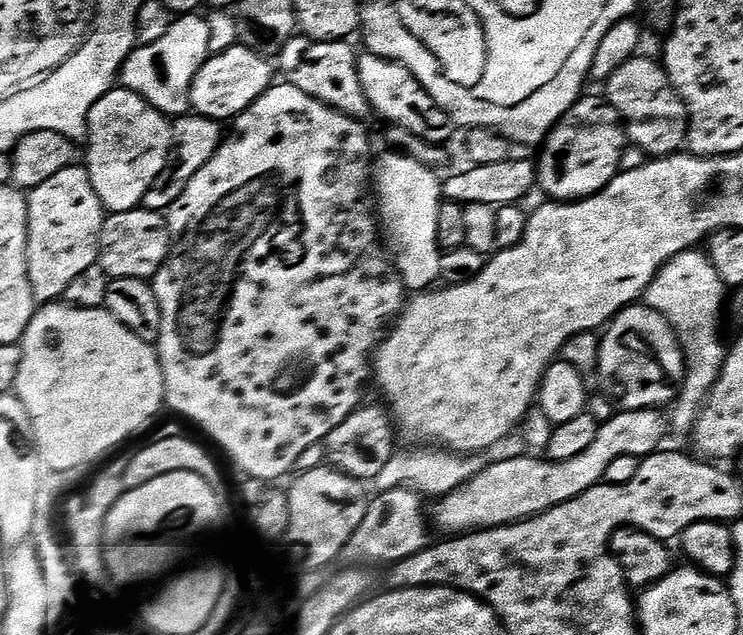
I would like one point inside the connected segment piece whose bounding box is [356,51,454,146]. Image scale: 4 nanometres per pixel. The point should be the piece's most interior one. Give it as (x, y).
(393, 93)

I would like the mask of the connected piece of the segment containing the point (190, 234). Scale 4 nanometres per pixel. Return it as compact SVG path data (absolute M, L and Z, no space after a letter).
M283 82L274 84L271 88L266 89L242 115L236 117L231 125L231 128L233 127L232 132L230 128L226 139L214 154L214 158L210 158L210 162L206 162L206 166L202 166L202 170L198 170L198 174L194 174L194 178L190 178L186 190L182 190L182 198L178 198L178 202L174 202L166 213L168 232L172 236L172 248L168 252L167 262L158 269L151 281L154 294L158 298L158 306L162 310L162 330L158 341L158 355L162 366L162 378L164 379L164 402L169 409L172 407L178 415L193 420L244 471L242 472L243 475L250 479L260 479L265 482L282 479L288 471L291 473L295 469L298 457L302 454L302 450L306 450L306 446L314 446L323 442L330 434L330 430L334 430L334 426L342 426L346 417L361 407L362 401L365 399L365 397L363 398L364 387L370 384L370 361L373 359L376 346L385 335L389 325L404 310L406 289L402 278L396 272L395 264L386 255L386 248L382 243L381 233L378 231L378 220L374 215L374 204L370 199L370 160L368 164L368 140L364 137L364 126L363 123L352 119L336 108L329 108L327 104L323 104L322 101L316 100L292 84Z

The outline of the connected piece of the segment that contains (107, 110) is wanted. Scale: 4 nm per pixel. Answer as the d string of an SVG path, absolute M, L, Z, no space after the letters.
M123 86L113 87L88 115L88 161L90 182L109 213L141 207L146 190L162 174L172 145L172 120L146 98Z

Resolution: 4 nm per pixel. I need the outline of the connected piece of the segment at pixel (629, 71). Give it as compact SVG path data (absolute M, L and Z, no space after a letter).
M637 54L627 60L606 82L606 99L618 110L626 125L626 136L635 147L644 151L645 157L659 158L677 155L688 138L688 107L674 90L663 63L647 60Z

